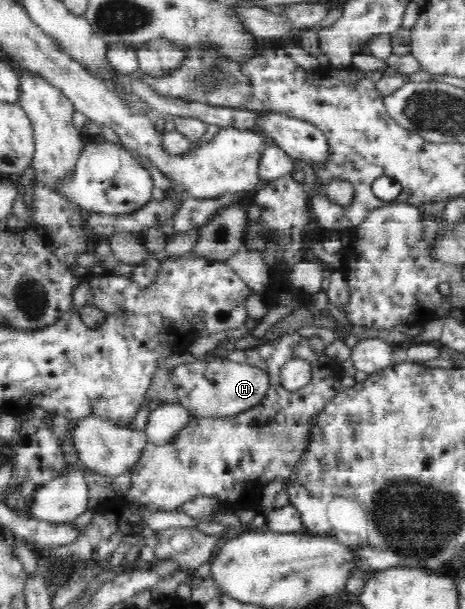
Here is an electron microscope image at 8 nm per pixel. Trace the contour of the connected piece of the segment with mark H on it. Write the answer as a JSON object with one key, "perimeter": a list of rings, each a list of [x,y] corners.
{"perimeter":[[[214,358],[211,361],[194,360],[187,364],[179,364],[170,372],[170,379],[178,395],[177,403],[188,411],[191,418],[196,419],[237,418],[239,414],[261,408],[271,390],[270,374],[266,370],[227,361],[225,358]]]}

